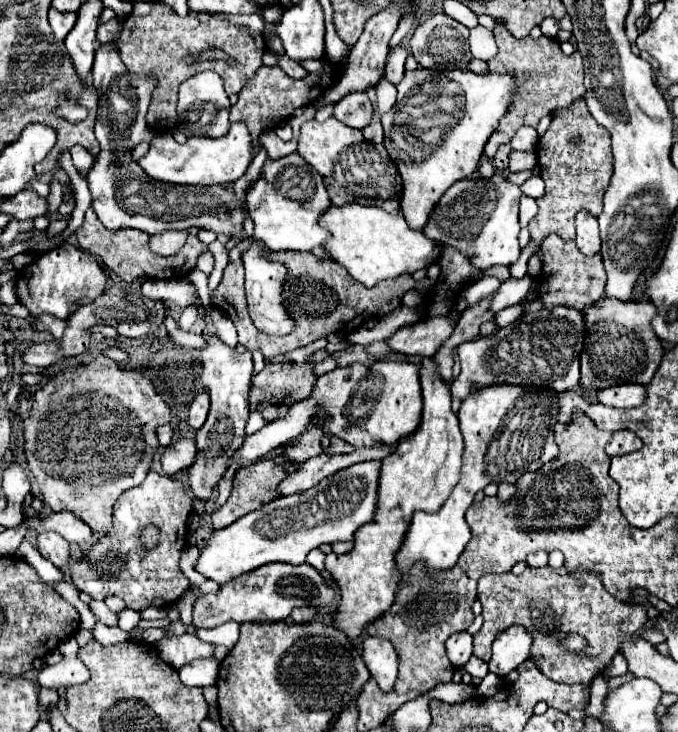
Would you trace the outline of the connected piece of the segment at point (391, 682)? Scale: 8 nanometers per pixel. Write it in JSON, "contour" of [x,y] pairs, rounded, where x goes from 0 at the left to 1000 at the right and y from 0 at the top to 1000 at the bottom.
{"contour":[[[541,870],[535,876],[535,900],[562,944],[580,944],[586,930],[588,898],[577,884],[577,876],[559,870]]]}

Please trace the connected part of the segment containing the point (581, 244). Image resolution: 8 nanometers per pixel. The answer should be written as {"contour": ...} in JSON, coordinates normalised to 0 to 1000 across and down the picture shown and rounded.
{"contour":[[[869,288],[851,291],[851,327],[848,329],[851,329],[854,343],[863,348],[875,348],[886,337],[881,299]]]}

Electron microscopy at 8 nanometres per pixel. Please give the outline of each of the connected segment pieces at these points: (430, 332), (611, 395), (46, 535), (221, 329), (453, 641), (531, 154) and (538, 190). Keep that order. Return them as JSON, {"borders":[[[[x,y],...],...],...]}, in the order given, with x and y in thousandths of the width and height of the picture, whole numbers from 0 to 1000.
{"borders":[[[[662,433],[653,436],[627,436],[606,447],[591,447],[571,469],[580,480],[594,485],[630,485],[639,488],[647,477],[647,469],[665,458],[668,441]]],[[[922,523],[922,526],[910,526],[910,529],[898,529],[881,537],[883,551],[895,553],[895,551],[913,551],[913,559],[934,559],[951,551],[954,534],[951,526],[940,526],[940,523]]],[[[63,725],[55,731],[55,750],[66,764],[72,764],[84,777],[93,777],[102,772],[102,745],[99,739],[81,728],[81,725]]],[[[308,411],[305,419],[308,419],[308,433],[311,433],[311,439],[314,439],[317,449],[320,449],[323,463],[326,463],[329,469],[341,471],[341,474],[350,474],[353,466],[350,466],[350,452],[347,452],[344,439],[341,439],[326,422],[320,422],[320,417],[317,417],[314,411]]],[[[683,862],[683,865],[668,865],[668,867],[659,873],[656,884],[659,884],[659,895],[662,895],[665,906],[668,906],[671,911],[680,911],[680,908],[686,908],[686,906],[692,903],[692,898],[698,895],[698,870],[695,870],[689,862]]],[[[754,206],[751,209],[751,234],[763,236],[771,231],[783,231],[792,225],[789,206]]],[[[788,238],[768,254],[771,265],[794,272],[804,262],[804,251],[796,238]]]]}

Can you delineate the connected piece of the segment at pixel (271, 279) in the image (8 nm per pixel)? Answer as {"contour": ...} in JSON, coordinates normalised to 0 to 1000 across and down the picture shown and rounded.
{"contour":[[[370,337],[364,346],[358,346],[358,359],[361,359],[361,398],[364,398],[364,411],[367,411],[367,428],[376,447],[394,458],[429,455],[432,452],[429,433],[423,430],[423,425],[417,425],[417,417],[414,417],[417,414],[414,392],[417,392],[423,367],[414,359],[388,354],[382,337]]]}

